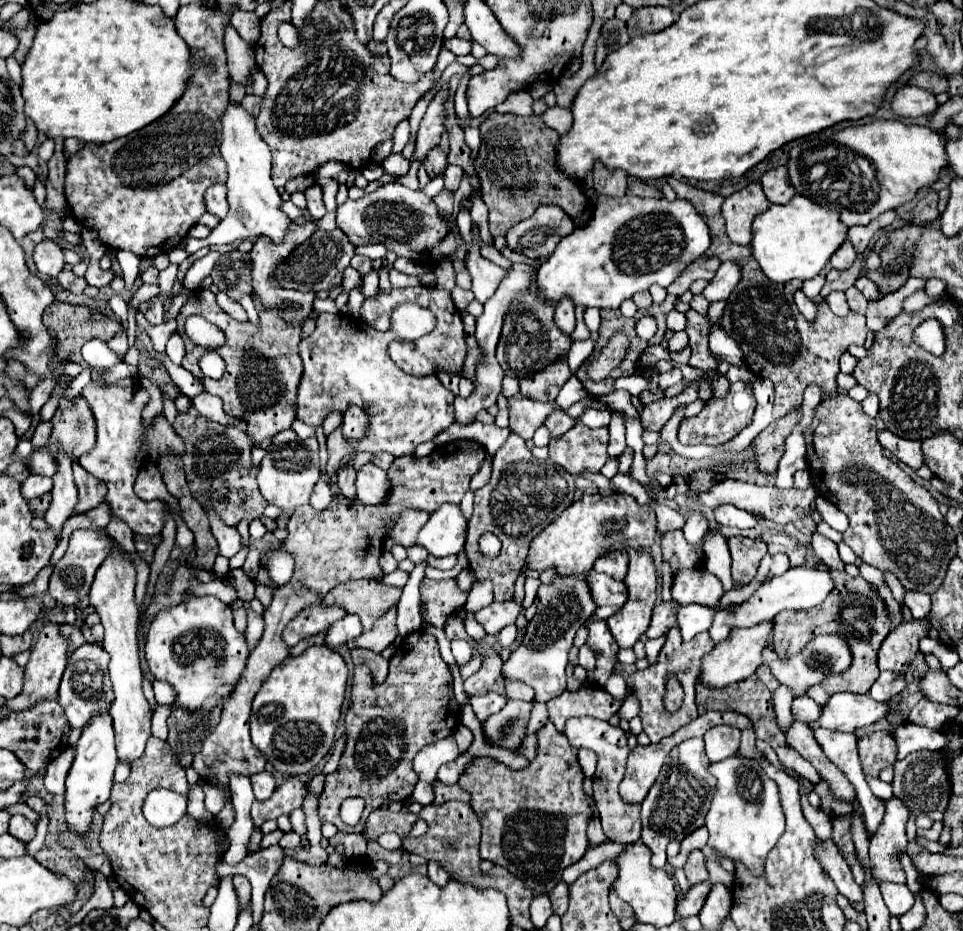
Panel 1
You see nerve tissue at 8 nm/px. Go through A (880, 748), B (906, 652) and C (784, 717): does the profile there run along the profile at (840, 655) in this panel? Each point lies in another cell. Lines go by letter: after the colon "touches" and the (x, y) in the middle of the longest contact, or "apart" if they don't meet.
A: apart
B: apart
C: touches (788, 687)

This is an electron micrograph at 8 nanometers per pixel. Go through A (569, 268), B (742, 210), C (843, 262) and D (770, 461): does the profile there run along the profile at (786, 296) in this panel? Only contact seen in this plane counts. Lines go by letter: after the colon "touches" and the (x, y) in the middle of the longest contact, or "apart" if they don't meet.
A: touches (703, 220)
B: touches (725, 227)
C: apart
D: touches (788, 412)

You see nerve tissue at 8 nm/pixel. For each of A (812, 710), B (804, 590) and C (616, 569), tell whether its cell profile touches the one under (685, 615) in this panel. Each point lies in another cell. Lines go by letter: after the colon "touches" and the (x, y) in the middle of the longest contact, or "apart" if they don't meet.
A: apart
B: touches (712, 620)
C: apart

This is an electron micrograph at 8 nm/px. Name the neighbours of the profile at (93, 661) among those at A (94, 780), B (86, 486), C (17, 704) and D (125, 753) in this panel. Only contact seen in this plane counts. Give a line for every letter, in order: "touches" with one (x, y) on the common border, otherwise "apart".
A: touches (93, 715)
B: apart
C: touches (61, 677)
D: touches (109, 674)

